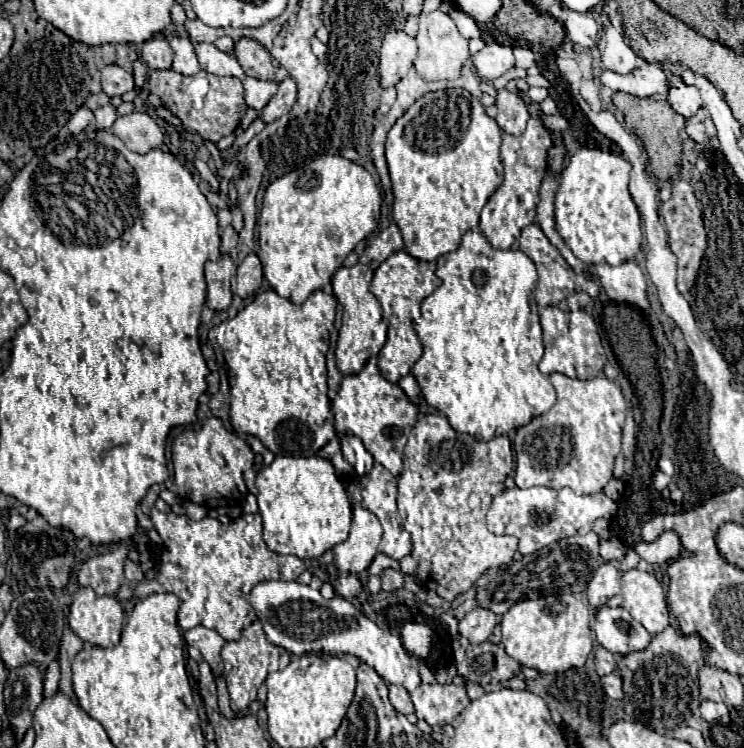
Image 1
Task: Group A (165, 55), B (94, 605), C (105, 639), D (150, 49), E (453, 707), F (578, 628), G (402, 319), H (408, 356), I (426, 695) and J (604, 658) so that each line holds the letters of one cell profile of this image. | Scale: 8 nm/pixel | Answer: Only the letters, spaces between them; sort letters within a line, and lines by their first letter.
A D
B C
E I
F
G H
J

